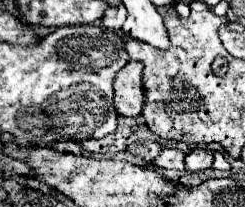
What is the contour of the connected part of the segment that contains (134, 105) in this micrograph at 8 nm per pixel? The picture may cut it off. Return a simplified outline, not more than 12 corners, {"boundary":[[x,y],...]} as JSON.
{"boundary":[[128,61],[116,73],[116,109],[140,117],[142,65]]}

